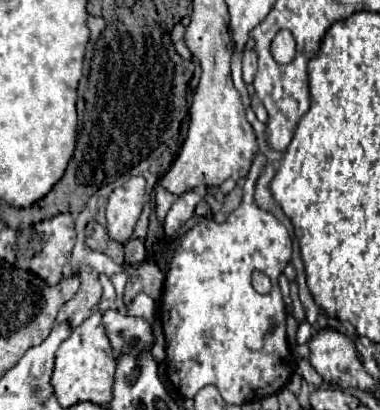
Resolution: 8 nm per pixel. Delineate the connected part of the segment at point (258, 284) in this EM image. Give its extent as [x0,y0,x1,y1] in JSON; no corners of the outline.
[253,271,271,293]

